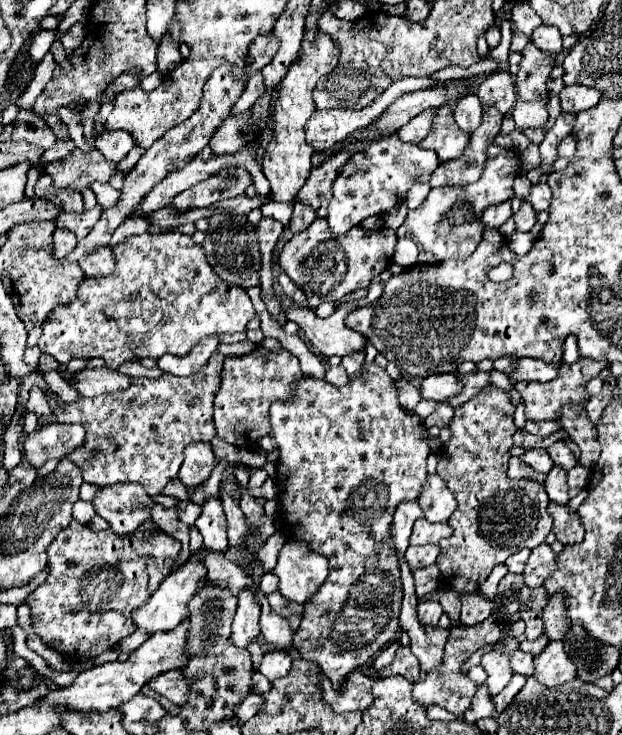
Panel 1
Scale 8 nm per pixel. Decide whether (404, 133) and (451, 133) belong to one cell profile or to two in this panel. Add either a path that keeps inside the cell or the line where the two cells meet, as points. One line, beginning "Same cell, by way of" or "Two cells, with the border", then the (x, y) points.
Two cells, with the border (419, 145), (419, 142), (422, 142), (427, 137), (427, 134), (431, 129), (431, 124), (433, 118), (435, 118), (436, 109)

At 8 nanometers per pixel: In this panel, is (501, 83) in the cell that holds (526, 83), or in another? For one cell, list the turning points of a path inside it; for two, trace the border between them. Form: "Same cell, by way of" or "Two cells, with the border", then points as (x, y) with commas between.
Two cells, with the border (511, 114), (512, 107), (514, 107), (515, 102), (517, 101), (516, 86), (514, 85), (513, 77)

